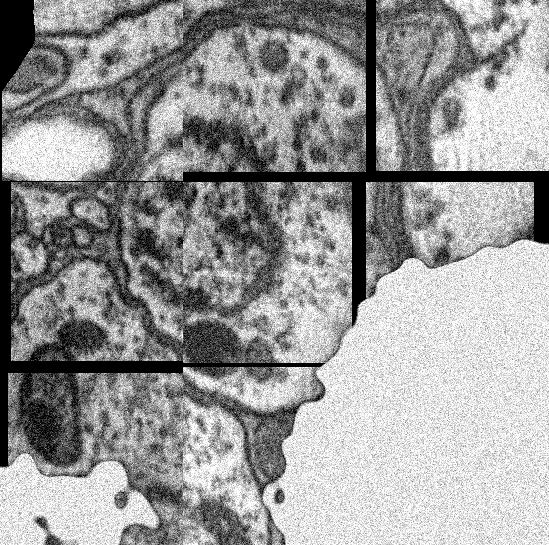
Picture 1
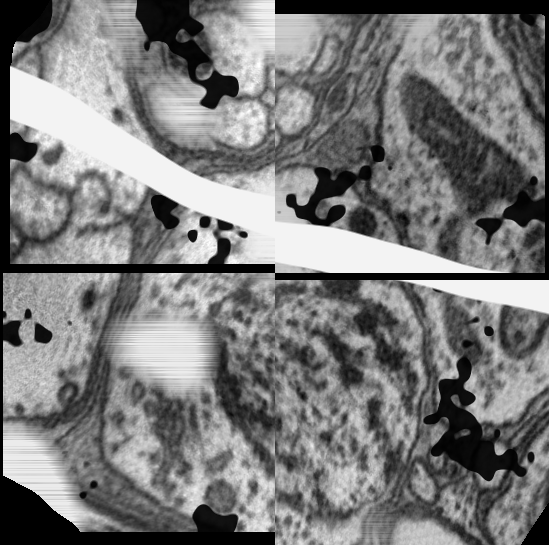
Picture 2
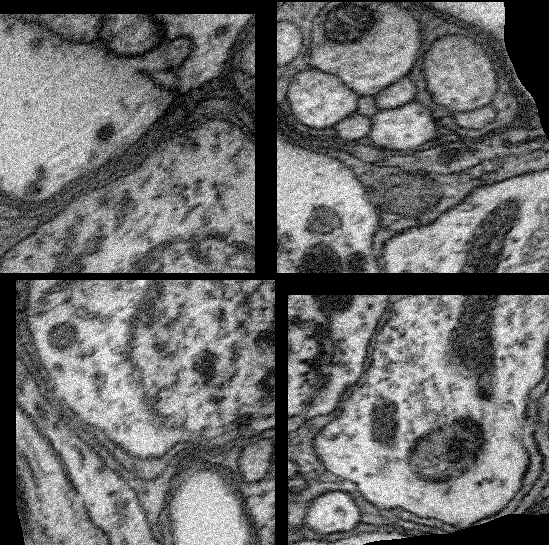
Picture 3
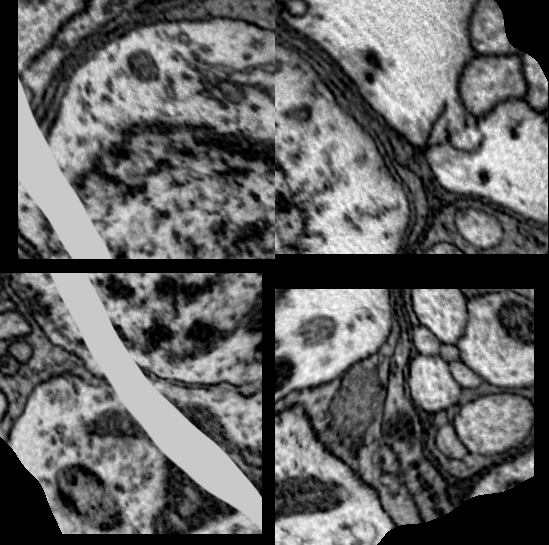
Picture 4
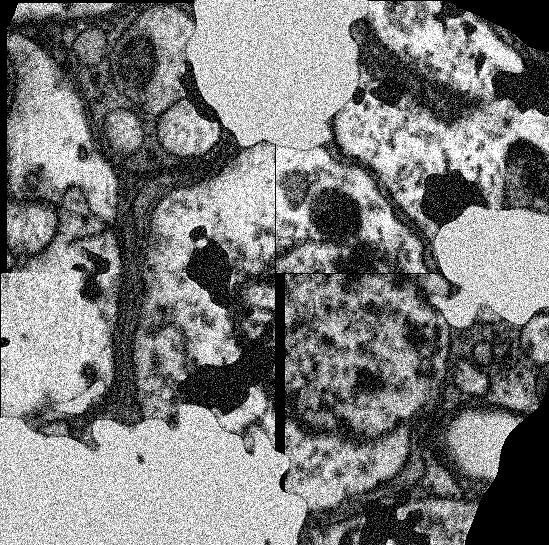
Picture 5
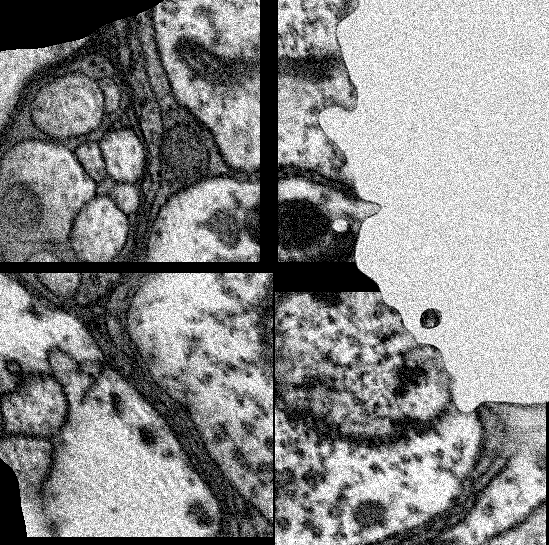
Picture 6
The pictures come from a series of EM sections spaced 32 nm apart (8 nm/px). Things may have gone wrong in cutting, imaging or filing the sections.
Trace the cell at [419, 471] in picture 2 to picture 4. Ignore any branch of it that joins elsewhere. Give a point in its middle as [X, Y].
[10, 325]

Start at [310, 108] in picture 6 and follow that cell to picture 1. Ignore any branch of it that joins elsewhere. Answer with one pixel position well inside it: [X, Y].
[180, 503]

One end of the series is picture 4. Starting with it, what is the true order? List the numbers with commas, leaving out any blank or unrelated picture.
4, 2, 3, 5, 6, 1

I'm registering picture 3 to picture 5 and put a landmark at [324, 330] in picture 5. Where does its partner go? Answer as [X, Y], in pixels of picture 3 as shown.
[230, 307]

